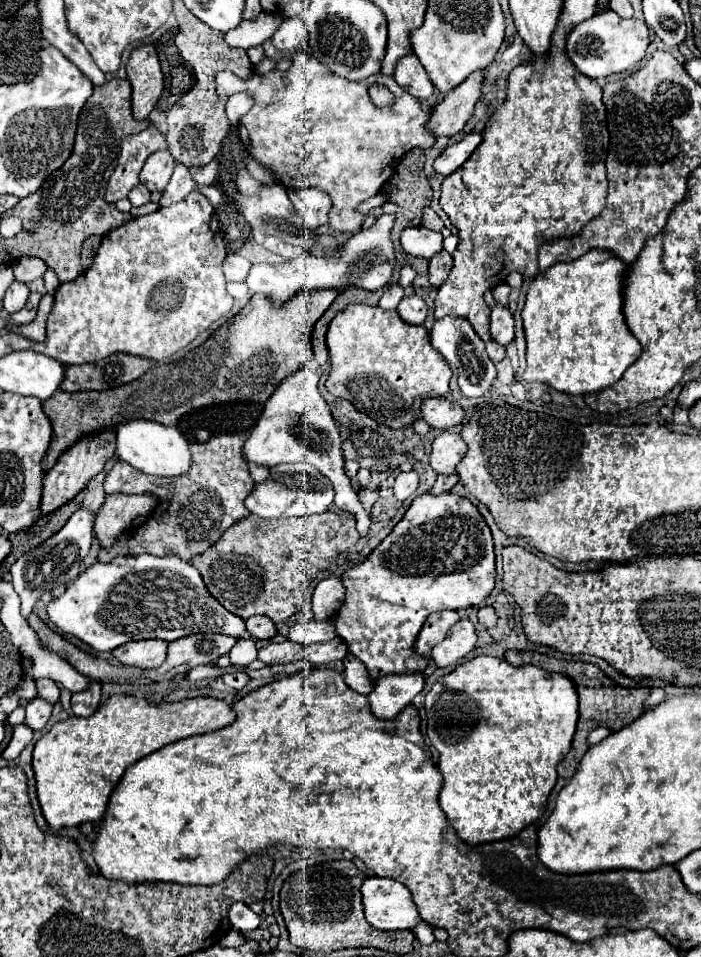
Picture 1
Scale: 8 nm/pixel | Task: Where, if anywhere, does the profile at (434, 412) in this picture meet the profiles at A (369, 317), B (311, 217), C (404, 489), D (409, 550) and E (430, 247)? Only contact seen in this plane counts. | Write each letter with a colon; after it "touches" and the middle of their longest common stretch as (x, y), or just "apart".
A: touches (426, 398)
B: apart
C: apart
D: apart
E: apart

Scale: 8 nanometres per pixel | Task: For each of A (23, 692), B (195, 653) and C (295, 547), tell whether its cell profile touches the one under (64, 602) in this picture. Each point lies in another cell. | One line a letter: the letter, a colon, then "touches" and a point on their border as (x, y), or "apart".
A: apart
B: touches (205, 632)
C: touches (212, 594)

